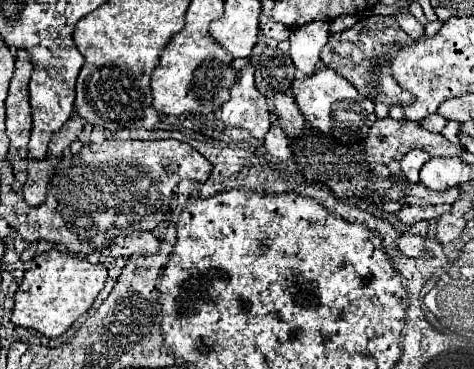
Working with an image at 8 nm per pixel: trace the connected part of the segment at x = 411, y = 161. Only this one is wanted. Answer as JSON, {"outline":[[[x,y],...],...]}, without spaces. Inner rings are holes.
{"outline":[[[418,148],[406,152],[406,154],[402,156],[402,160],[400,160],[404,176],[406,176],[410,182],[418,182],[418,170],[422,168],[422,164],[424,164],[428,158],[430,158],[430,156],[428,156],[424,150],[418,150]]]}

